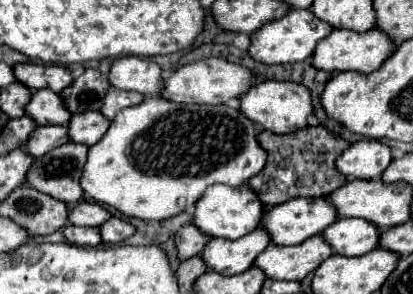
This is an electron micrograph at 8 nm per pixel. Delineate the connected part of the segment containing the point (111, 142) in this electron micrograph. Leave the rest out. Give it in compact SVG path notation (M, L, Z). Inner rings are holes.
M146 98L138 106L120 110L108 132L88 152L80 184L98 204L108 204L124 216L166 220L196 208L196 198L216 182L248 184L266 162L256 124L238 108L224 104L200 106Z

